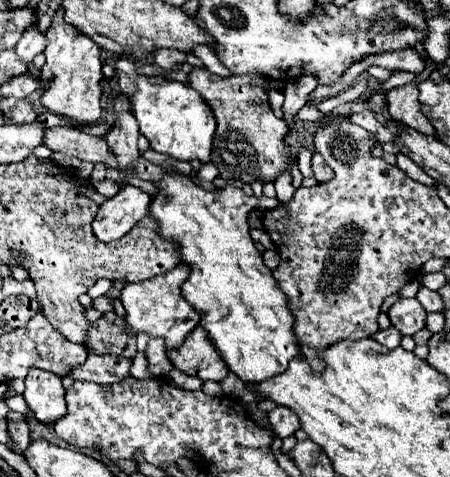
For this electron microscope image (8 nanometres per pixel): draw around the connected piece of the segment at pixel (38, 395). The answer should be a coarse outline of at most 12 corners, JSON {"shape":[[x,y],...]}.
{"shape":[[32,368],[24,400],[40,422],[66,414],[60,376]]}

